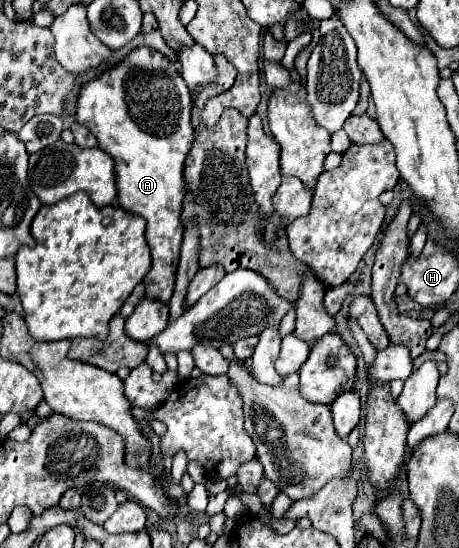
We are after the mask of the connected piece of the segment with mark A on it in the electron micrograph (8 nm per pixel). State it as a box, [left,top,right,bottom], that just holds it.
[74,45,194,303]

